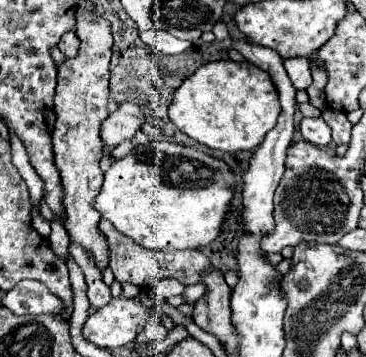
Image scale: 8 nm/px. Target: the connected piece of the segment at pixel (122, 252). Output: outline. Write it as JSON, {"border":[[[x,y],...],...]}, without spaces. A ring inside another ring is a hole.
{"border":[[[107,220],[99,222],[99,232],[107,238],[107,248],[109,248],[109,268],[115,274],[117,282],[129,282],[135,284],[139,288],[153,288],[157,286],[159,280],[163,278],[175,278],[179,280],[183,286],[189,284],[197,284],[201,280],[201,274],[205,270],[211,268],[209,258],[199,252],[199,250],[179,250],[179,252],[149,252],[147,248],[141,248],[137,244],[133,244],[133,240],[129,240],[127,236],[121,236]]]}

